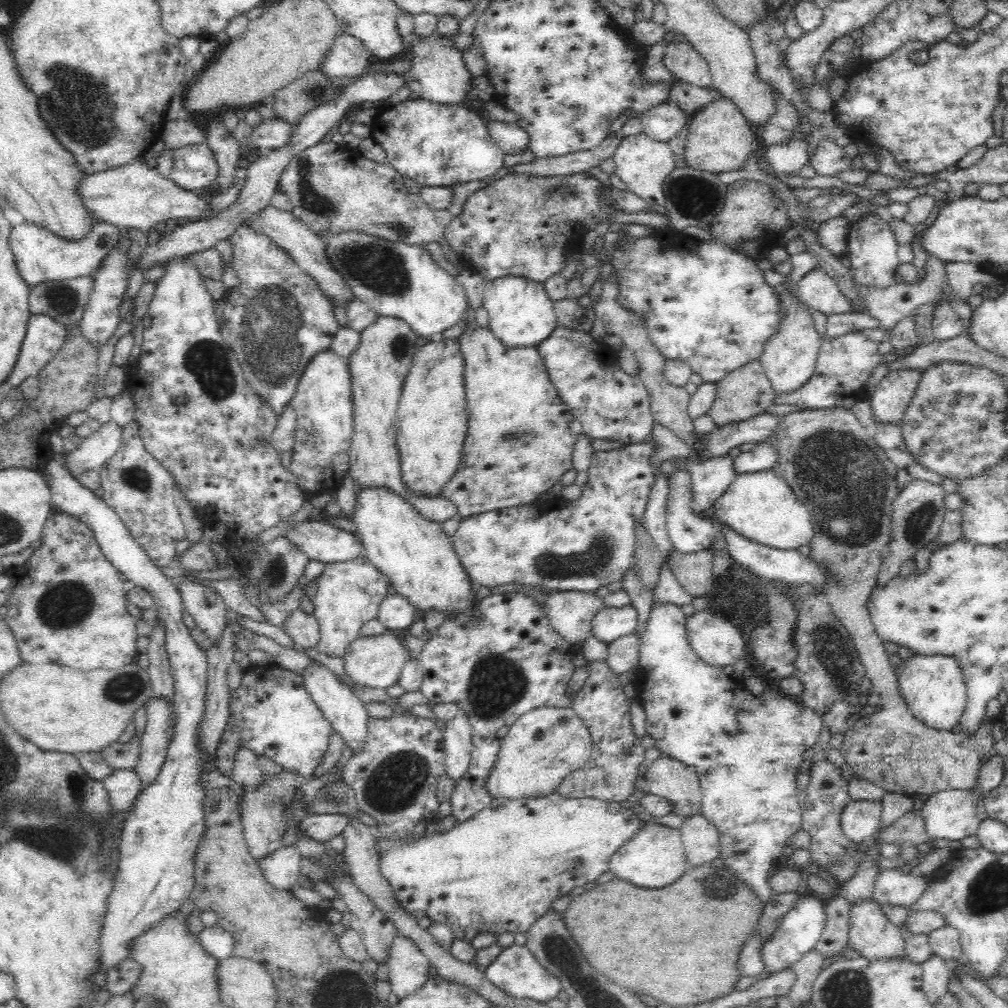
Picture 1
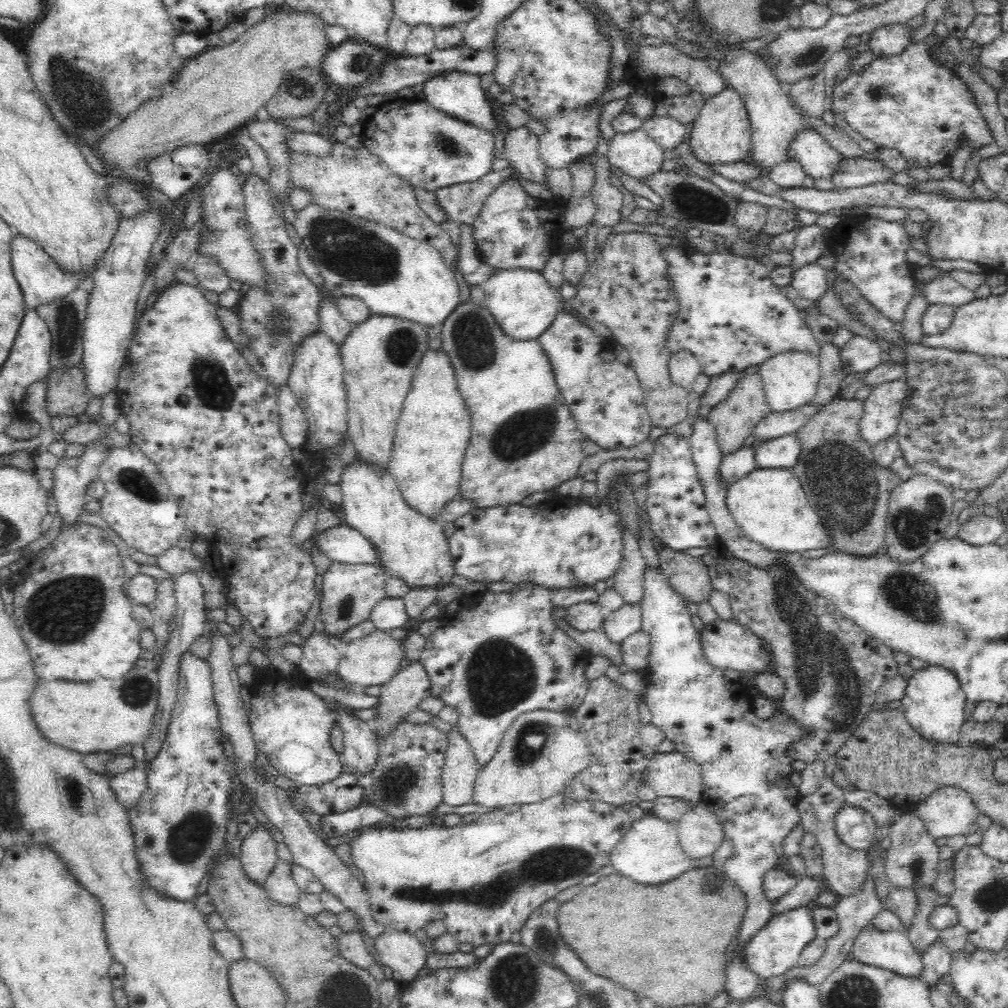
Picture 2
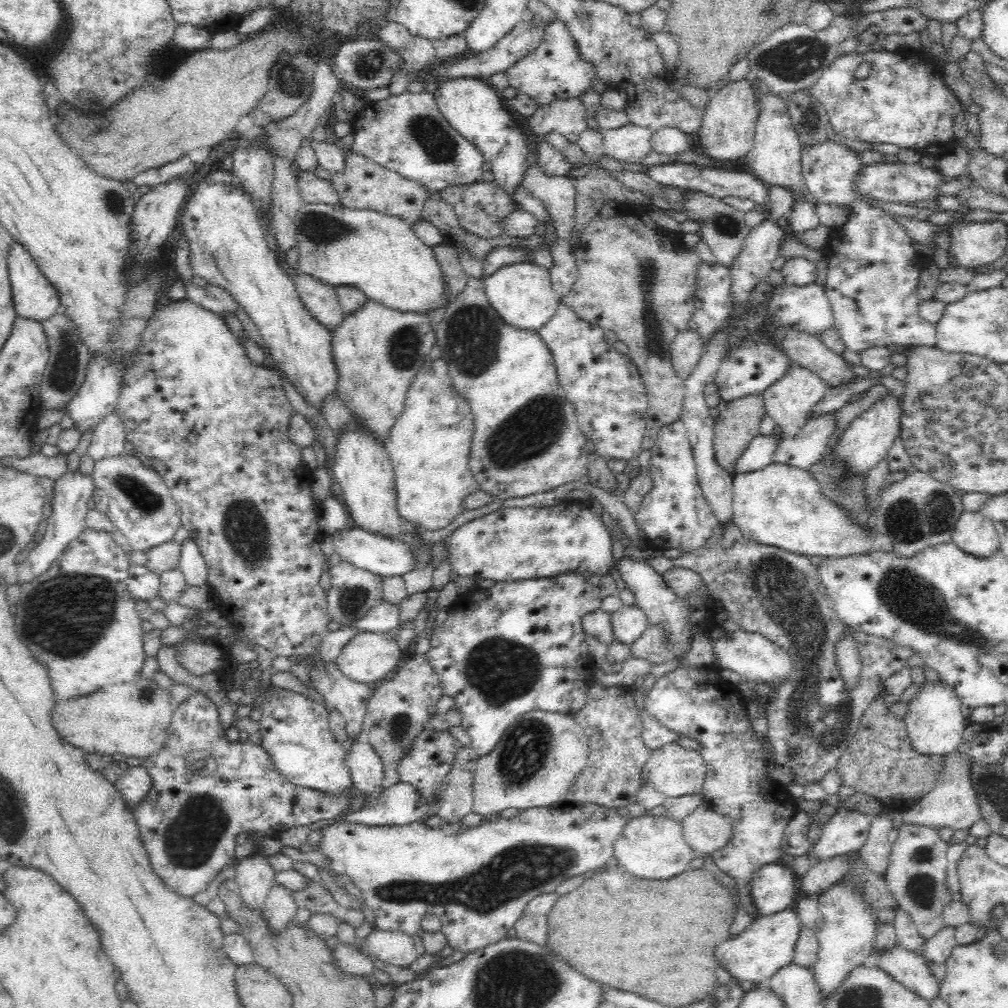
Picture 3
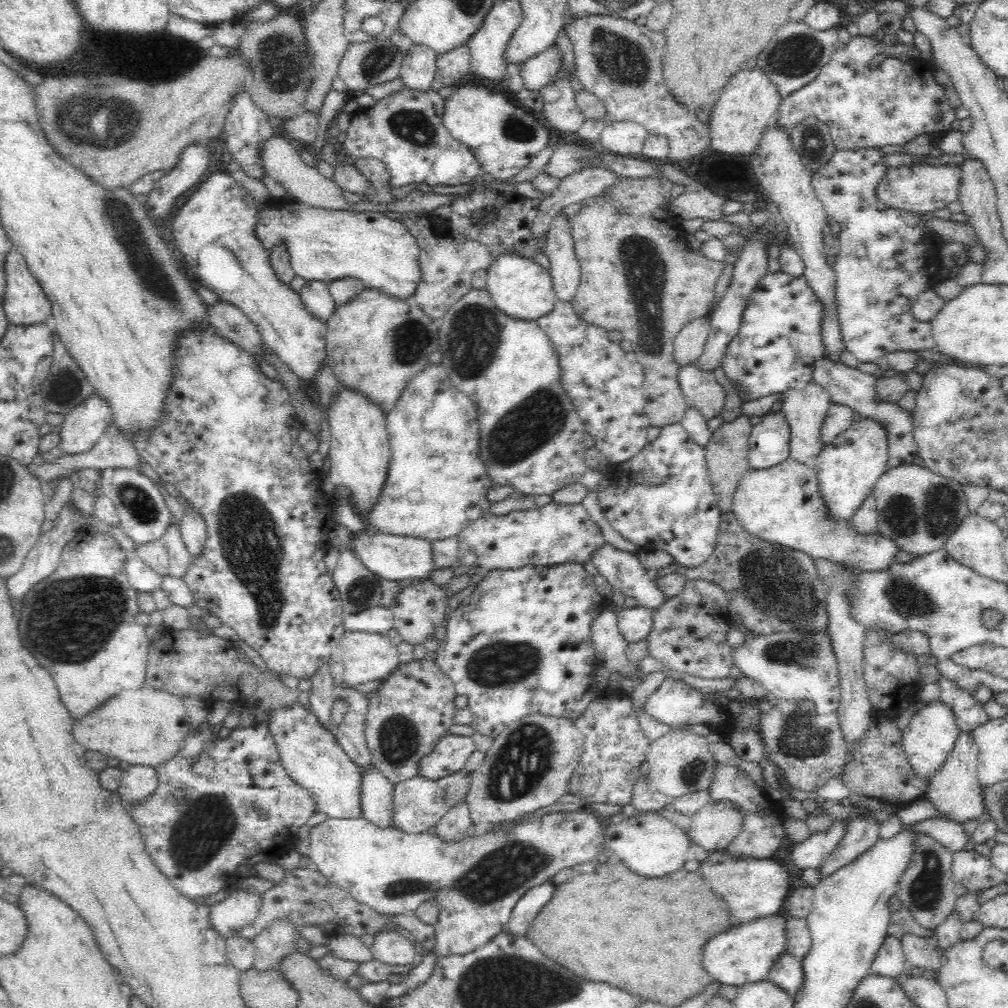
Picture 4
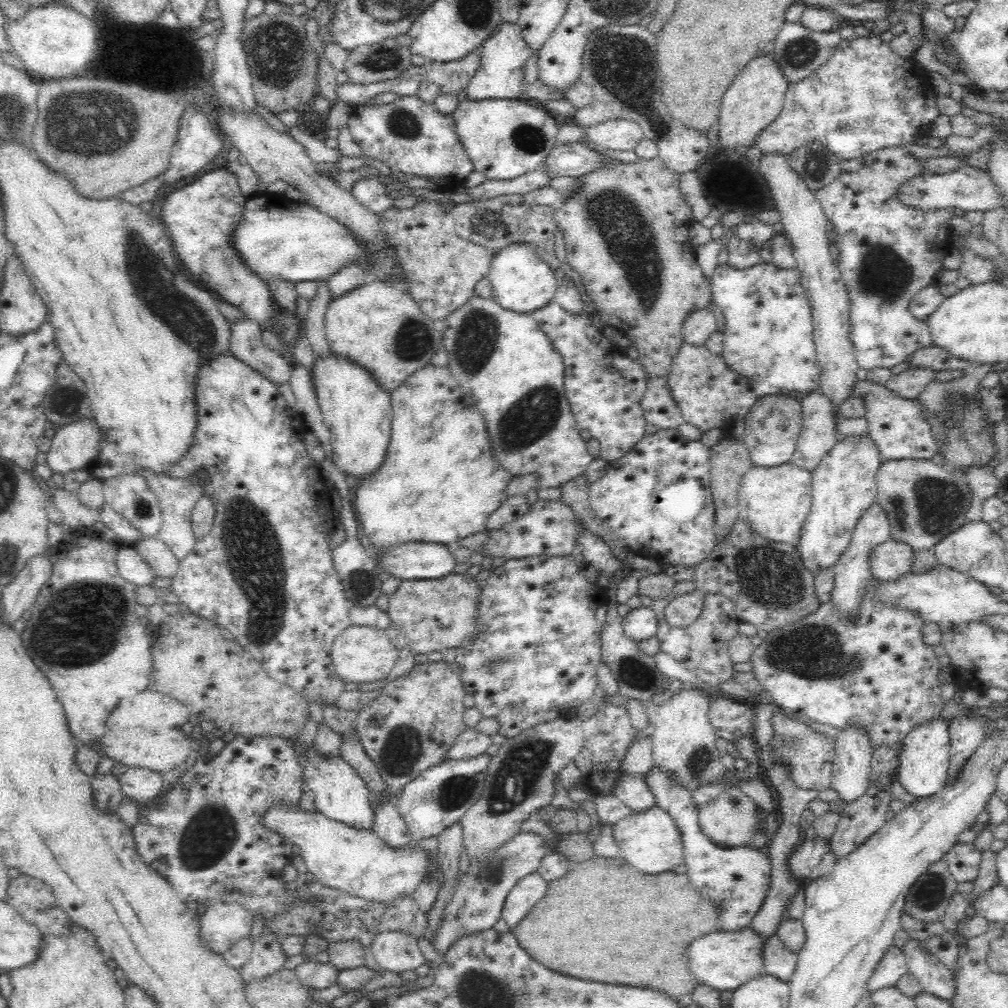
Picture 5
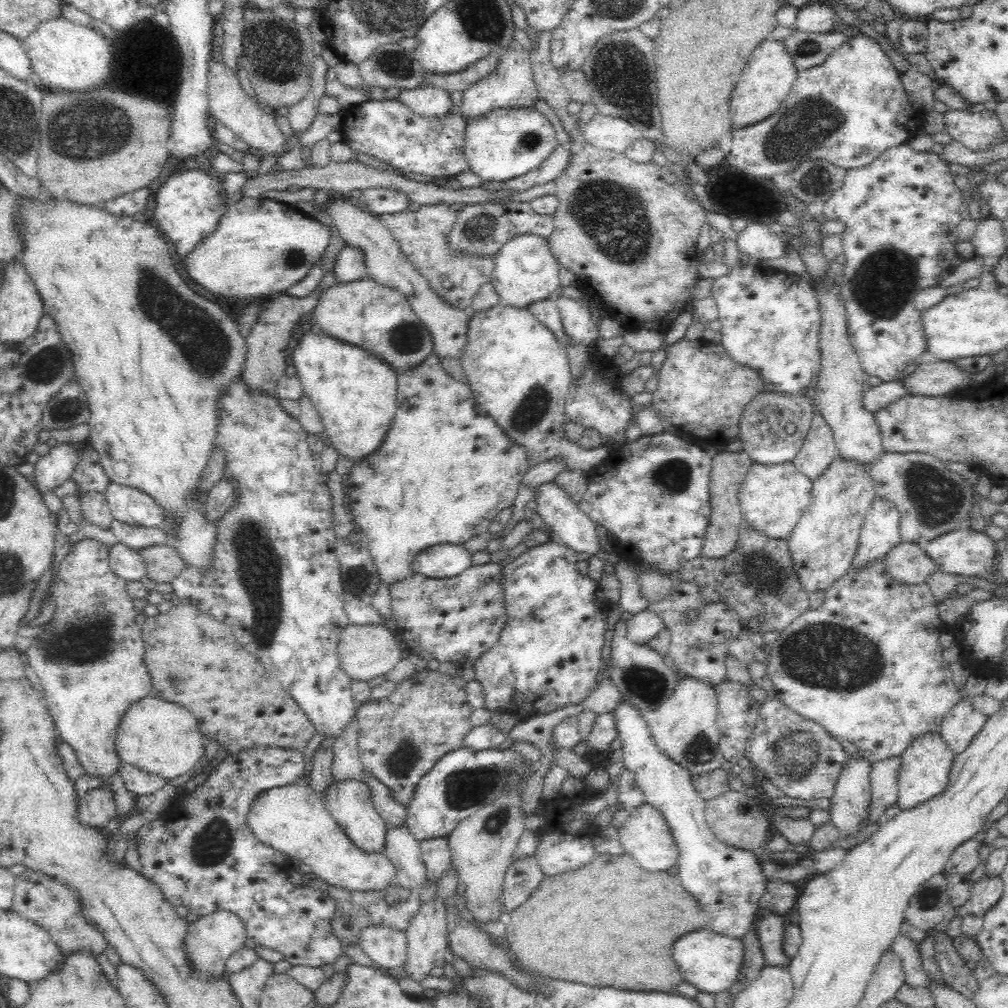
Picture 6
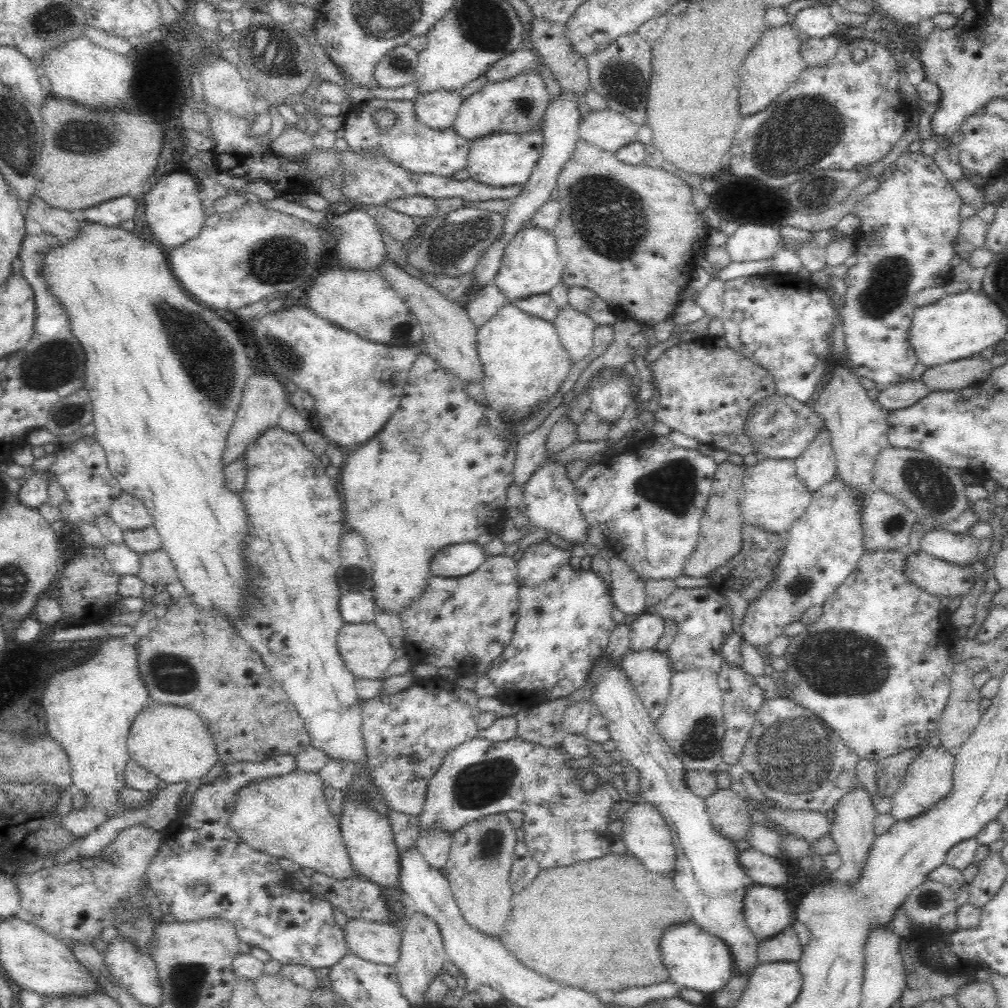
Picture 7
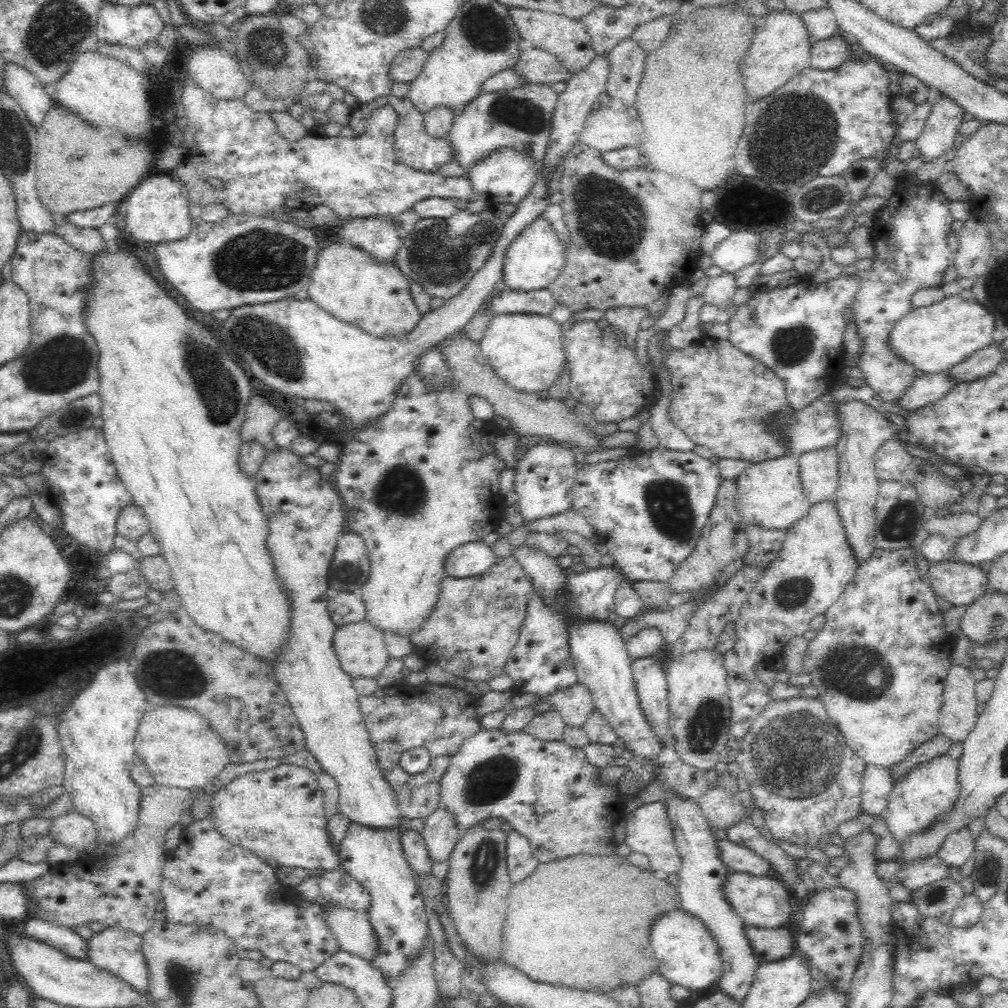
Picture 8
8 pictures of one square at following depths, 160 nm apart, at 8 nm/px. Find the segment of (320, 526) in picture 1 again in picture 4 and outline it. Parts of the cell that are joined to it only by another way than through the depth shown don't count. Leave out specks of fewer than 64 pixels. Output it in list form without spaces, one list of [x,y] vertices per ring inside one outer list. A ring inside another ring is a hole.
[[[365,530],[354,534],[354,549],[358,560],[369,568],[374,574],[386,580],[399,581],[404,579],[424,579],[430,578],[437,570],[432,560],[431,541],[412,536],[392,536],[390,534],[380,534]]]

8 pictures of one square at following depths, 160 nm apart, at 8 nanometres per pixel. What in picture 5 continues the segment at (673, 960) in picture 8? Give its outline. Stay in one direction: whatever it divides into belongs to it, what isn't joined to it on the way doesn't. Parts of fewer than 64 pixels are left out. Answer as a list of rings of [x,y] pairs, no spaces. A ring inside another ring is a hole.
[[[744,927],[736,931],[713,931],[694,940],[688,950],[687,966],[699,985],[706,985],[723,993],[731,993],[748,980],[766,973],[761,948],[765,944],[752,929]]]

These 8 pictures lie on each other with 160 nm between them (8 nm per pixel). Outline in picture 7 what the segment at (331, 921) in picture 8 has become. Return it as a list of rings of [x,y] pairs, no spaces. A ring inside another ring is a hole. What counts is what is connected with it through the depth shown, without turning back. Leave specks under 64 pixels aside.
[[[348,917],[342,929],[349,953],[373,964],[395,966],[398,963],[403,936],[398,927]]]

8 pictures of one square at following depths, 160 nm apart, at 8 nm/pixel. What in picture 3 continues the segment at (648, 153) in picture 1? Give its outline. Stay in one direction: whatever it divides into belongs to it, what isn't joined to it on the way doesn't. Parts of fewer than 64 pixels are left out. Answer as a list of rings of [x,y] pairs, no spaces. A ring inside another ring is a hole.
[[[630,123],[620,128],[604,130],[602,137],[605,155],[622,163],[630,162],[634,168],[634,163],[640,162],[651,151],[652,133],[649,128]]]

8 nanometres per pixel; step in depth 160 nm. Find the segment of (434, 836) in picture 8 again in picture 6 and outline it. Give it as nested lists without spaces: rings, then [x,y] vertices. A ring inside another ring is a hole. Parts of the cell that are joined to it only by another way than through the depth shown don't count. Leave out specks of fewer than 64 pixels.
[[[447,837],[430,838],[419,841],[426,863],[426,878],[429,882],[438,880],[451,866],[451,852]]]

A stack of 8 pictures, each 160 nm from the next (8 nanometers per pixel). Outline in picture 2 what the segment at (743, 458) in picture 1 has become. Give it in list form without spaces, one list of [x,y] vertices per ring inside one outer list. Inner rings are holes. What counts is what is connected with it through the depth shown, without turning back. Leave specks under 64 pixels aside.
[[[797,432],[762,443],[756,450],[758,468],[794,468],[800,460],[801,442]]]

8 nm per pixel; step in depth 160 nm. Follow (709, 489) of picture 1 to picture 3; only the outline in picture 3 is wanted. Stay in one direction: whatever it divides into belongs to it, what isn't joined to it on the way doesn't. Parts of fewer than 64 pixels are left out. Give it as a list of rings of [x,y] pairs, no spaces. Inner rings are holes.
[[[758,433],[746,447],[738,464],[736,464],[736,474],[755,472],[762,470],[770,464],[774,464],[774,454],[778,448],[782,436]]]

